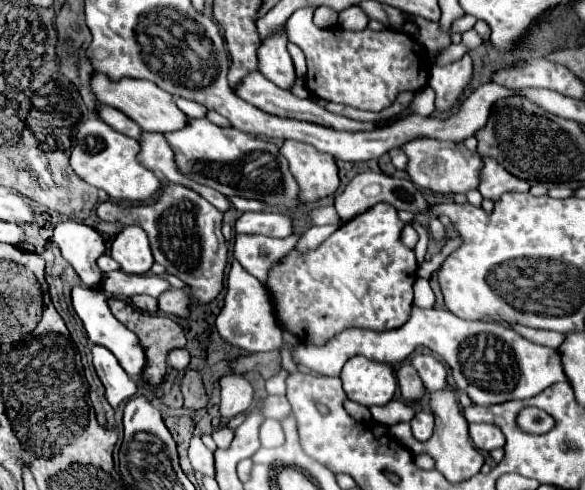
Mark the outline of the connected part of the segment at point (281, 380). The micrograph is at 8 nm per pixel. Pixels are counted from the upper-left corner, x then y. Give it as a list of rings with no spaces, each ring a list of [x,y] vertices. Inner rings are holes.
[[[281,368],[281,372],[277,376],[267,380],[267,394],[284,396],[286,394],[286,378],[287,370]]]

